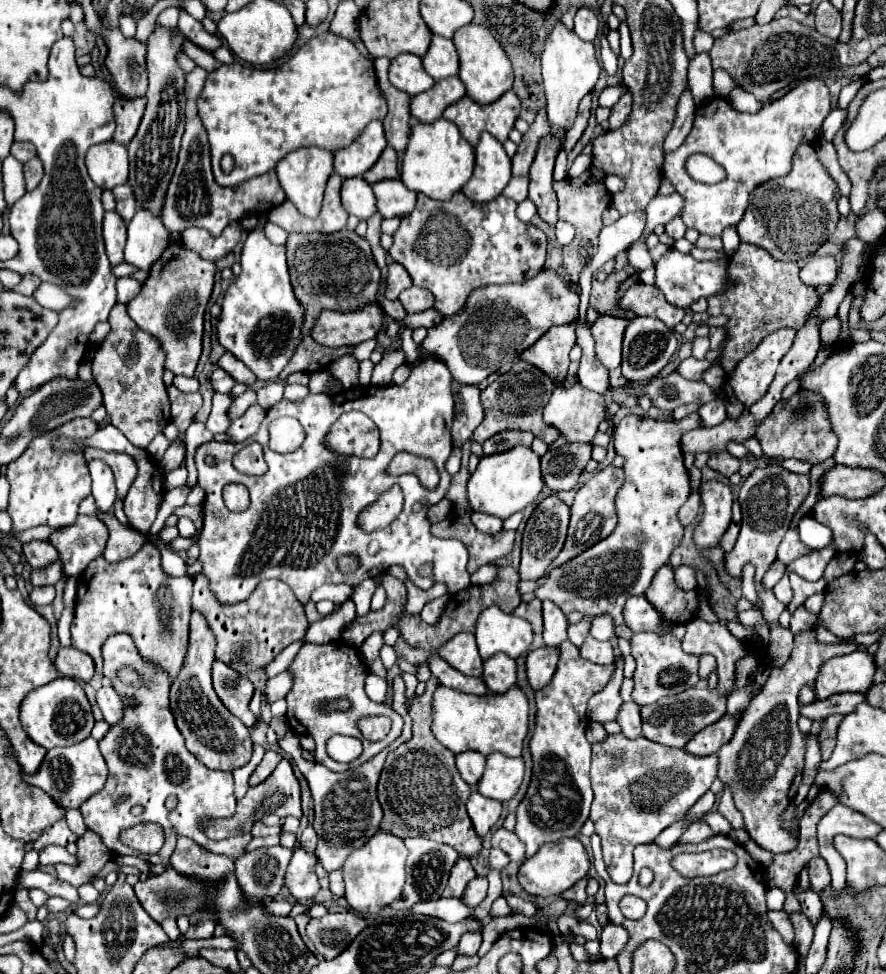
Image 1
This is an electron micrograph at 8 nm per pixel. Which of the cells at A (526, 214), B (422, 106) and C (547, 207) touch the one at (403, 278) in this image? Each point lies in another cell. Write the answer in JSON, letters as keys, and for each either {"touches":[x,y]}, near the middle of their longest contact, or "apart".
{"A":"apart","B":"apart","C":"apart"}

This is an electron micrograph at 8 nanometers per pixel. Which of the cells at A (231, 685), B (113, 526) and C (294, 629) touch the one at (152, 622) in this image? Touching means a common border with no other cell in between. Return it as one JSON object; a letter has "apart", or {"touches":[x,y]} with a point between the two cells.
{"A":"apart","B":{"touches":[124,557]},"C":{"touches":[192,594]}}

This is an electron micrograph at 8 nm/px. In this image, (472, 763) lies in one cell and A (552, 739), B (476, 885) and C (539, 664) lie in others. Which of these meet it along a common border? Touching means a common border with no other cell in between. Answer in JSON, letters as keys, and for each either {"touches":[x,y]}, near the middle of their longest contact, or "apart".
{"A":"apart","B":"apart","C":"apart"}

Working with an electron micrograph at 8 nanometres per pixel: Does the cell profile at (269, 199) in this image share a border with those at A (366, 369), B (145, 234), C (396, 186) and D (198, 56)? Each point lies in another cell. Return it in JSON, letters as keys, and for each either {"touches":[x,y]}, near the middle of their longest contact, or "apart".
{"A":"apart","B":{"touches":[163,225]},"C":"apart","D":{"touches":[203,68]}}

